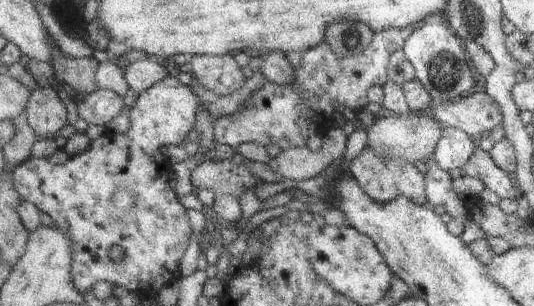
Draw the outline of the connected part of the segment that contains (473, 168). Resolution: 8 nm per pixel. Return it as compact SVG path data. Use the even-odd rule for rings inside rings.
M480 146L474 148L471 158L460 169L464 176L480 179L488 190L498 194L501 199L517 199L518 201L510 176L504 173L494 163L489 152L482 150Z

